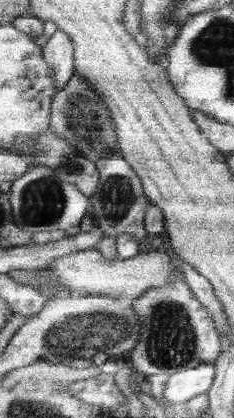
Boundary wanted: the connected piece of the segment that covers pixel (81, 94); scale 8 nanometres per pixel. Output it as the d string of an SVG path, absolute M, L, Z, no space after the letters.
M77 72L68 82L64 90L58 91L51 105L51 123L49 128L56 134L63 136L75 149L86 158L97 162L110 151L115 153L117 148L116 129L106 104L102 104L102 97Z

